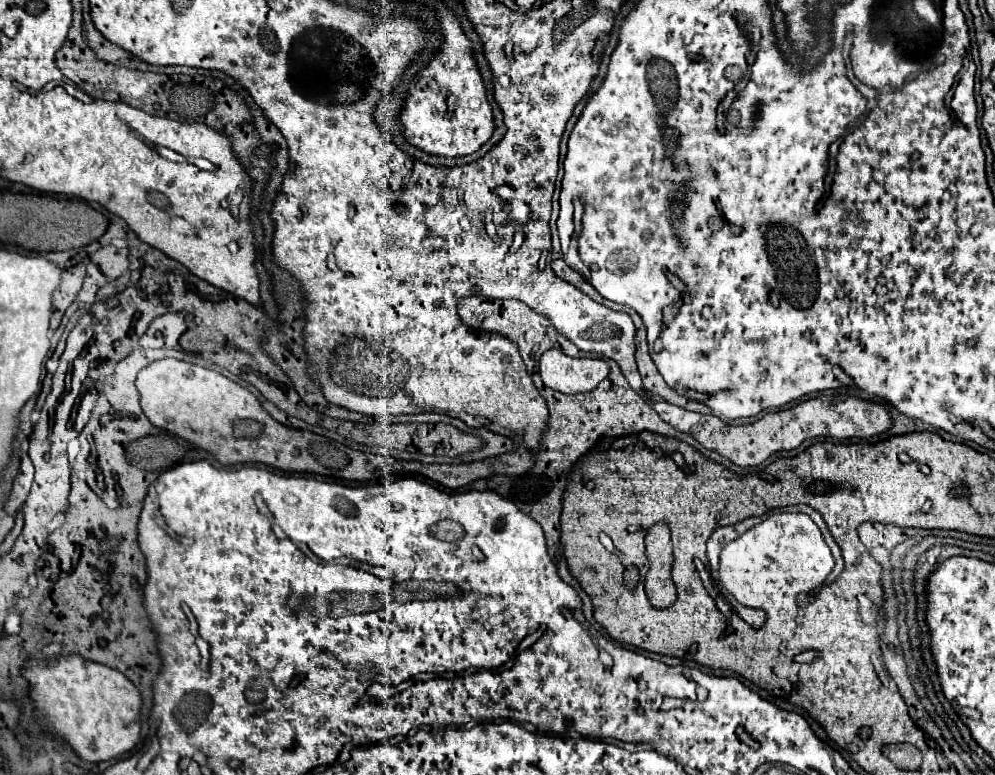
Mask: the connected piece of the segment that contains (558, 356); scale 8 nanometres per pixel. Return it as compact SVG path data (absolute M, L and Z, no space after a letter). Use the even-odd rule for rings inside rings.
M549 349L539 359L539 373L555 391L593 391L609 375L609 365L601 359L575 359Z

